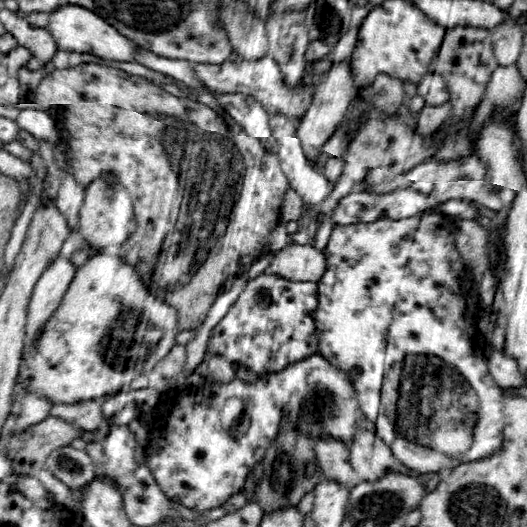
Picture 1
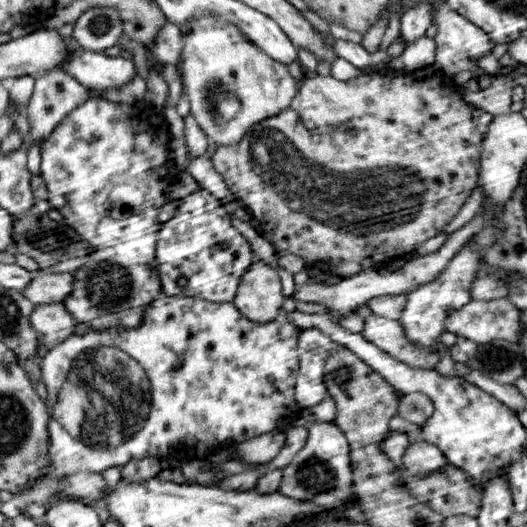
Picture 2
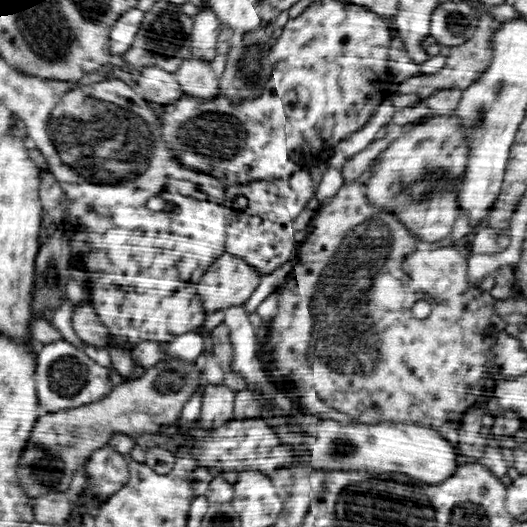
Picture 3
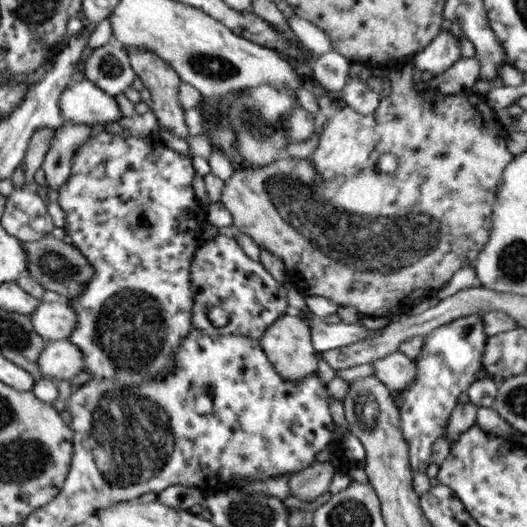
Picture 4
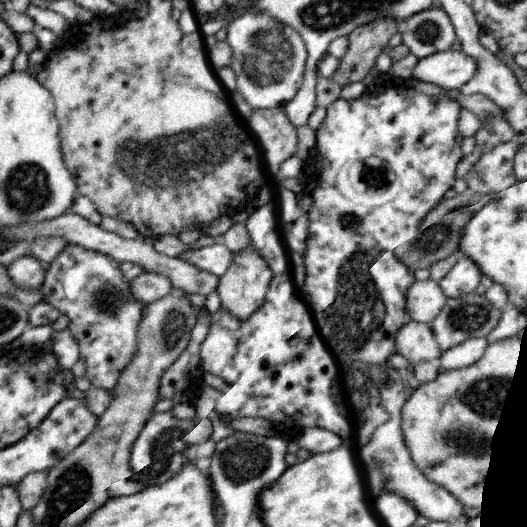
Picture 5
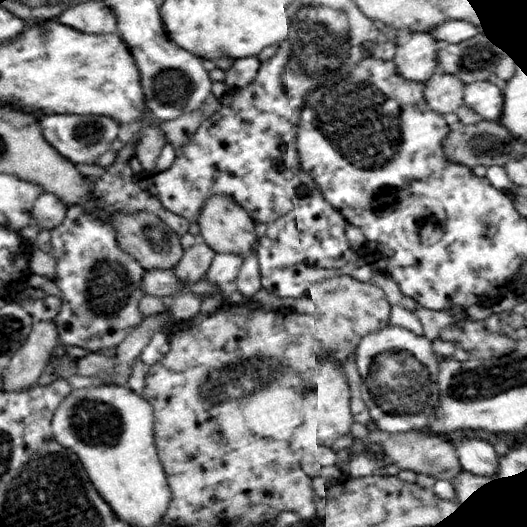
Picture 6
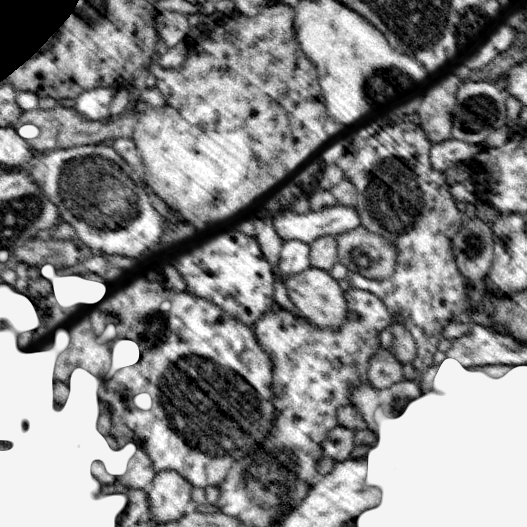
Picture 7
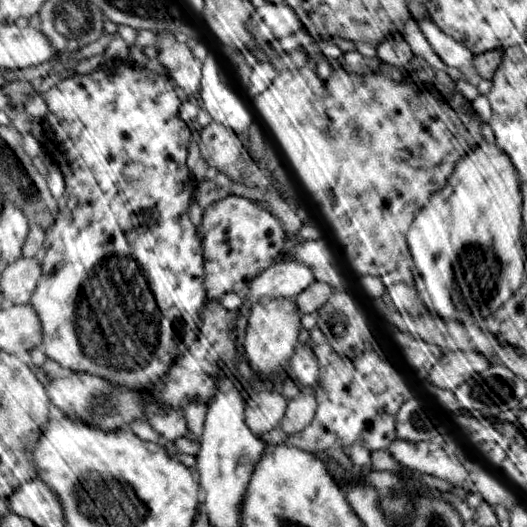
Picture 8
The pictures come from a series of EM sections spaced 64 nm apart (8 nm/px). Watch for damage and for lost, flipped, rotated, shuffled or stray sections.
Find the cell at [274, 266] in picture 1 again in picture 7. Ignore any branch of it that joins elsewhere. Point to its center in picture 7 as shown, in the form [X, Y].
[316, 294]

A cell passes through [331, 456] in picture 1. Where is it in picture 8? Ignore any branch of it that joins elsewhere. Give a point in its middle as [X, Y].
[22, 280]

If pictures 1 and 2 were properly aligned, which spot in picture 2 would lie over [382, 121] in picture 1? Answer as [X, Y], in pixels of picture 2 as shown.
[392, 403]

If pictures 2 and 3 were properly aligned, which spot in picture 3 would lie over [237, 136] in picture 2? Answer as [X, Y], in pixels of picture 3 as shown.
[372, 207]

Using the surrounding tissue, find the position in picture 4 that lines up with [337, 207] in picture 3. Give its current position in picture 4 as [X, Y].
[247, 213]

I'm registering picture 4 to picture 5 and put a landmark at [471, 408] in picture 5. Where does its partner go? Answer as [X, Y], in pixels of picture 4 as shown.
[6, 425]

